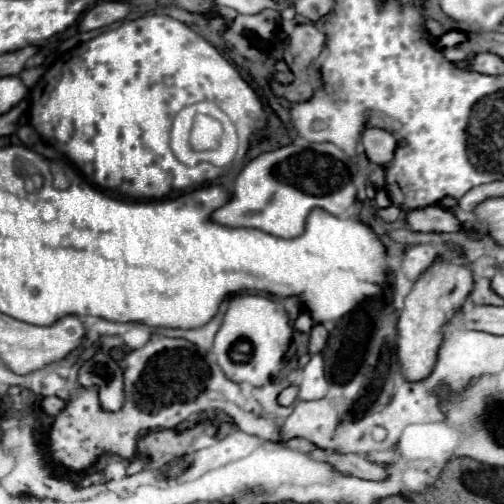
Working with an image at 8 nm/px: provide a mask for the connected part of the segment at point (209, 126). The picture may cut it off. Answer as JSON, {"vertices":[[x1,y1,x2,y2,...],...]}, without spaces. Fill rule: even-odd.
{"vertices":[[198,114,194,118,190,130,190,144,194,150,202,152,202,150,216,148,220,144,220,136,222,136,222,124,216,118,206,114]]}

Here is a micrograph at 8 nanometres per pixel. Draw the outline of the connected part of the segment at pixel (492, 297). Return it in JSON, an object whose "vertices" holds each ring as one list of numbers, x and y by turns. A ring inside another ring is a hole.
{"vertices":[[480,278,478,282,474,282,474,288,472,288,472,292,470,292,468,296,470,296,470,300,476,302,476,304,494,304,494,306,502,306,502,298,492,292,488,278]]}

